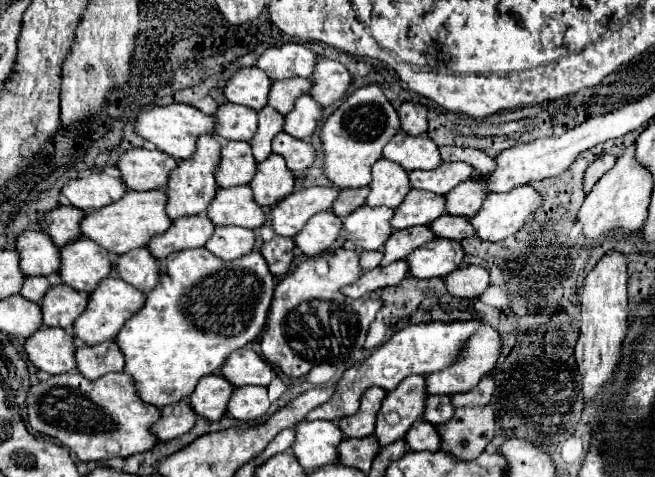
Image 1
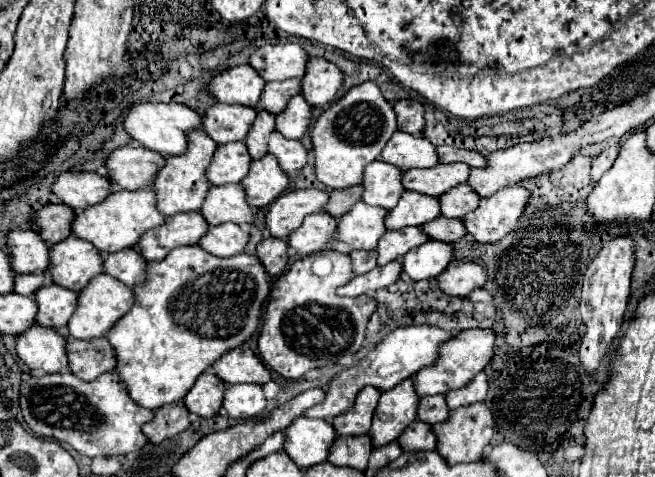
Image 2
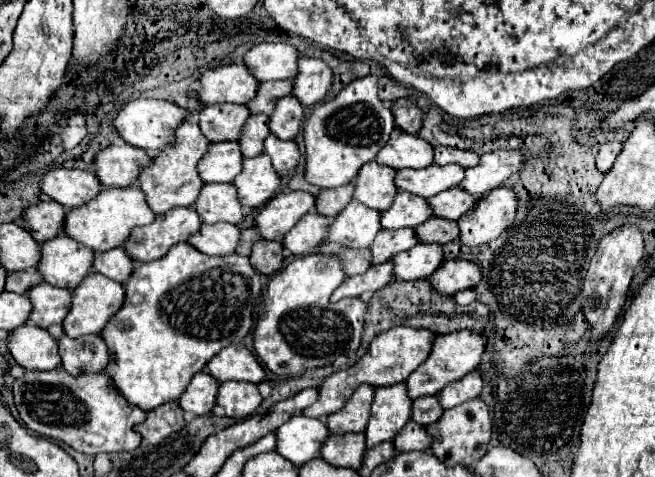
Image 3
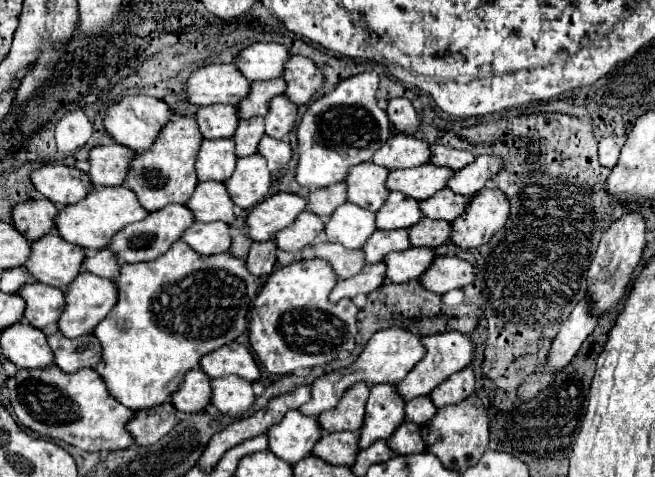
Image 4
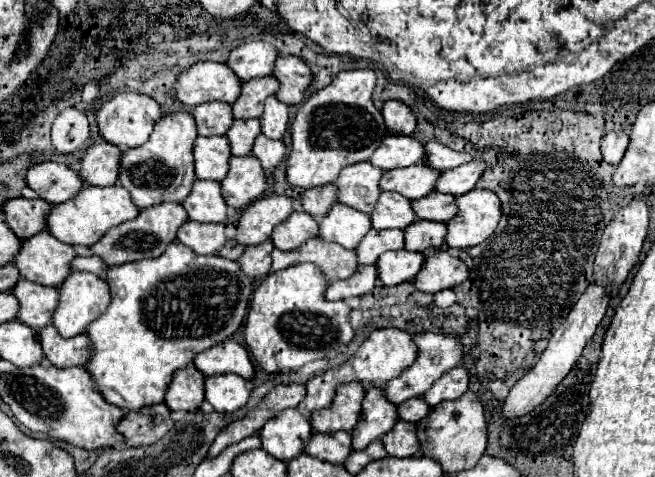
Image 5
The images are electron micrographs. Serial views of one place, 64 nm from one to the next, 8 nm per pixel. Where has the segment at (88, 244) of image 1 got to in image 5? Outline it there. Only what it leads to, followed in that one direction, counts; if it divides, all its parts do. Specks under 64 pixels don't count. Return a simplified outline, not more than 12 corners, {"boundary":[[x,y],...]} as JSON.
{"boundary":[[40,232],[20,242],[20,276],[58,286],[74,248]]}

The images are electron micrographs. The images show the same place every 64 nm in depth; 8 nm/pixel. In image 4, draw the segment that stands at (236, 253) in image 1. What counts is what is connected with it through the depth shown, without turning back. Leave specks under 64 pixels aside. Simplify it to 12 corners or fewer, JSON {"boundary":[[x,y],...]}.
{"boundary":[[194,222],[182,240],[202,256],[226,252],[228,224]]}

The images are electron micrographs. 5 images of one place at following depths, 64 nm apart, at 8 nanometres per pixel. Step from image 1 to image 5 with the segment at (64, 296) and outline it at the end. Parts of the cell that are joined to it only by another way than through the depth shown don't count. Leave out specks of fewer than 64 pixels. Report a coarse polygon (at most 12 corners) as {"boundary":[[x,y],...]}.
{"boundary":[[18,280],[18,320],[34,332],[52,322],[56,288]]}

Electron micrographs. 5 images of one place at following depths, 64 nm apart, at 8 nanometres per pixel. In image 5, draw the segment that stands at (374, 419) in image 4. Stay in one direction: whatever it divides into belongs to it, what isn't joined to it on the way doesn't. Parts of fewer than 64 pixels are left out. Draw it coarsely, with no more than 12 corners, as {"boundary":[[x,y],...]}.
{"boundary":[[370,388],[352,430],[352,448],[364,450],[398,420],[384,390]]}

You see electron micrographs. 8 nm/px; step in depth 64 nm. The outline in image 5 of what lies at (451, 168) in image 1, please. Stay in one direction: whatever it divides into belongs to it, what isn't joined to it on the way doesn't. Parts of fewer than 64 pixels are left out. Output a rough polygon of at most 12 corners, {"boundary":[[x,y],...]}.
{"boundary":[[426,164],[382,174],[380,190],[418,200],[440,172]]}

